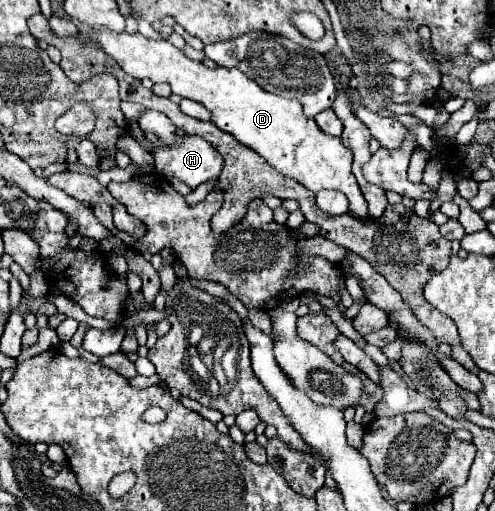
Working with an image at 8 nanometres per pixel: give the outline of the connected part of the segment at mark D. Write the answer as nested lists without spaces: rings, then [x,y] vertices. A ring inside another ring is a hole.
[[[91,29],[87,37],[101,49],[111,55],[125,73],[137,79],[151,79],[153,83],[169,83],[173,93],[203,103],[211,113],[211,121],[221,129],[231,133],[239,143],[257,151],[269,165],[281,171],[285,177],[295,179],[309,191],[335,189],[347,195],[349,213],[359,219],[369,219],[367,203],[357,187],[357,179],[351,171],[353,155],[341,143],[339,137],[325,135],[315,119],[305,117],[303,105],[297,99],[285,99],[273,95],[251,81],[239,69],[215,67],[209,69],[201,61],[189,59],[181,49],[173,47],[165,39],[147,39],[139,31],[137,33],[117,33],[111,29]]]

